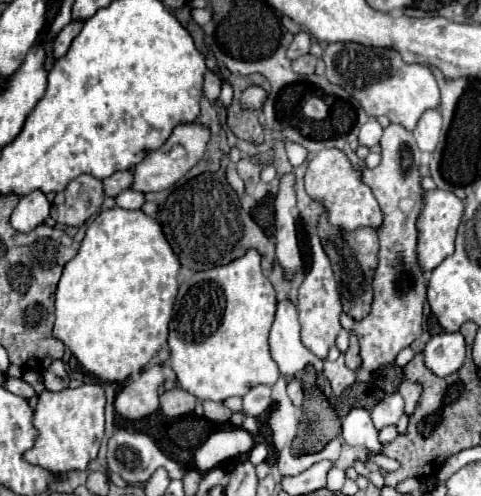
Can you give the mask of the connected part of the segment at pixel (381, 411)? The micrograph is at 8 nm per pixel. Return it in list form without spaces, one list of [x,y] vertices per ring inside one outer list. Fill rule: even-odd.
[[[399,392],[385,396],[371,410],[371,418],[373,418],[373,424],[377,430],[381,430],[385,426],[395,426],[397,420],[401,418],[401,414],[403,414],[403,398]]]

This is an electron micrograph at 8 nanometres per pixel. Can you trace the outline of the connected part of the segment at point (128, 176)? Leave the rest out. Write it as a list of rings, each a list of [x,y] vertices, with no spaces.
[[[133,170],[115,172],[113,176],[103,180],[103,186],[105,186],[107,196],[117,196],[121,190],[127,190],[133,186]]]

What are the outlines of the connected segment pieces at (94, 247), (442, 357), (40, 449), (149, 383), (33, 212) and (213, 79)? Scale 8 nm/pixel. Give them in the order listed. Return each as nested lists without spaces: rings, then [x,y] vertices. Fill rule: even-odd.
[[[119,206],[103,210],[87,228],[77,256],[63,268],[55,292],[53,336],[61,340],[79,364],[101,382],[111,384],[127,380],[131,374],[141,372],[167,342],[173,300],[179,288],[179,268],[181,264],[155,218],[141,210],[125,210]]]
[[[459,332],[433,336],[425,350],[425,366],[437,376],[449,376],[457,372],[465,360],[465,340]]]
[[[81,384],[61,392],[41,392],[33,416],[33,426],[39,430],[33,450],[25,452],[29,464],[43,466],[51,472],[85,470],[97,458],[105,430],[105,390],[101,384]]]
[[[155,364],[145,368],[137,380],[127,382],[115,400],[115,410],[129,420],[139,420],[159,408],[159,386],[165,380],[175,380],[169,364]]]
[[[33,190],[31,194],[19,200],[17,208],[11,214],[11,226],[17,232],[31,232],[41,222],[45,222],[49,212],[51,212],[51,202],[47,200],[47,196],[41,190]]]
[[[207,72],[207,74],[205,74],[203,92],[205,92],[205,96],[207,96],[211,102],[219,96],[219,92],[221,92],[221,80],[219,80],[213,72]]]

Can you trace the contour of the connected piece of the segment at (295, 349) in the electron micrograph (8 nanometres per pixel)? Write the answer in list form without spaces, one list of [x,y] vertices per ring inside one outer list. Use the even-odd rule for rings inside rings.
[[[289,300],[277,304],[275,322],[269,334],[269,346],[273,360],[277,362],[281,376],[287,382],[297,378],[309,360],[315,360],[315,356],[299,340],[297,308]]]

